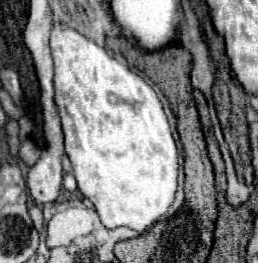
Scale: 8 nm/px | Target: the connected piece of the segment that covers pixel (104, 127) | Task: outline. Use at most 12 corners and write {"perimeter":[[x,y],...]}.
{"perimeter":[[54,23],[56,105],[78,191],[144,233],[178,149],[154,89]]}

